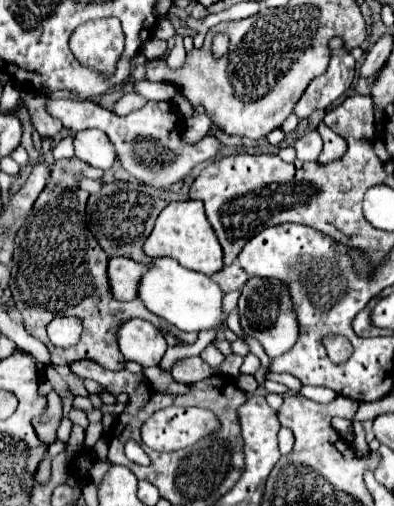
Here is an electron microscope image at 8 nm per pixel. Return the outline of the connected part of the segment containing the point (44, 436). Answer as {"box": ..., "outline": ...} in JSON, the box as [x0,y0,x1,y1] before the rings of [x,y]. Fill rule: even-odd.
{"box":[32,390,62,446],"outline":[[[54,390],[46,396],[46,400],[48,400],[48,406],[46,406],[44,414],[38,418],[38,422],[34,418],[32,426],[34,426],[40,442],[50,446],[56,440],[56,428],[62,420],[62,402],[60,402],[60,396]]]}

